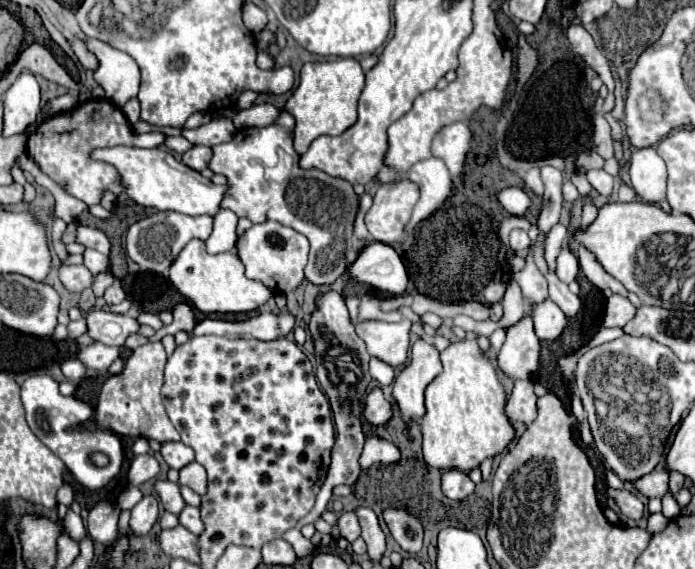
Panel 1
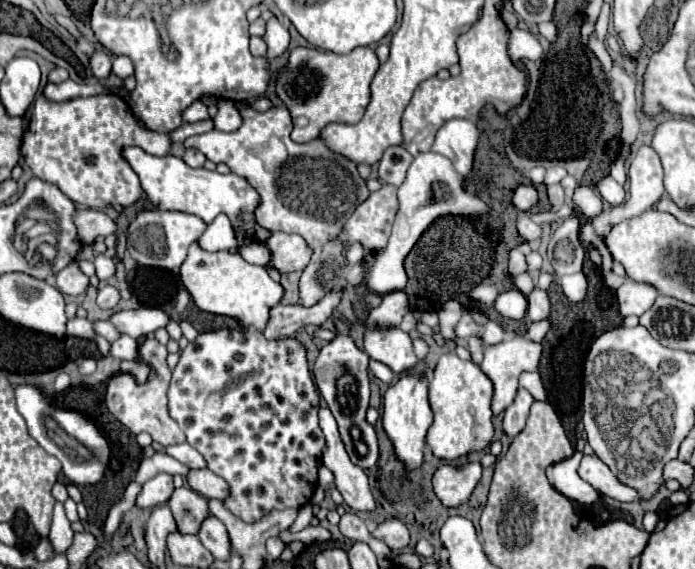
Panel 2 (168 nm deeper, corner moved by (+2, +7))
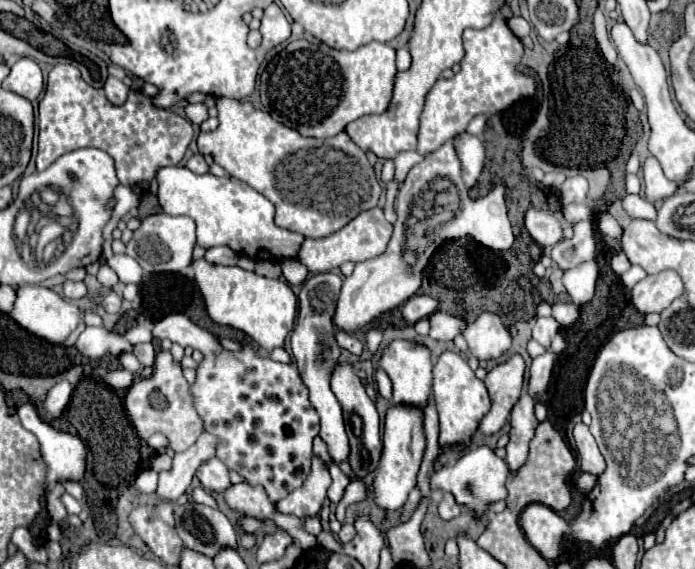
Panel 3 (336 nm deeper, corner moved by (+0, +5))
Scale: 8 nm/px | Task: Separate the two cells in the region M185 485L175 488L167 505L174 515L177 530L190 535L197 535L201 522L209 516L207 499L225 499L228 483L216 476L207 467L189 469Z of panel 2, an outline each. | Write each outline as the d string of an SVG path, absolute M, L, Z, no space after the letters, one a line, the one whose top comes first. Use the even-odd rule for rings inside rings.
M207 467L189 469L184 477L186 485L207 499L225 499L228 494L228 483L224 478L216 476Z
M186 484L175 488L167 505L174 515L177 530L190 535L197 535L201 522L209 516L207 498L191 490Z

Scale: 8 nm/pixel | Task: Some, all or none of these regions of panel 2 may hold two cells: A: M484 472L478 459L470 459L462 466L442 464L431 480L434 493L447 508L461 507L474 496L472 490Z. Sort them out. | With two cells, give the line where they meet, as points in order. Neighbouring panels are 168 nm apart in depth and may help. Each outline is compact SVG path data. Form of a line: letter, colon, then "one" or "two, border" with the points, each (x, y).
A: one

